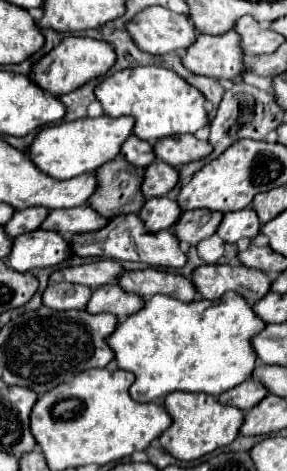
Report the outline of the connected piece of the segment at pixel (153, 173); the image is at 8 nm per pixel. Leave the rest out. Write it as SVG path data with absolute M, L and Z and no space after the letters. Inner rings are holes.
M155 160L151 166L145 168L145 178L141 182L141 194L145 198L153 196L165 196L179 180L179 174L173 166Z

